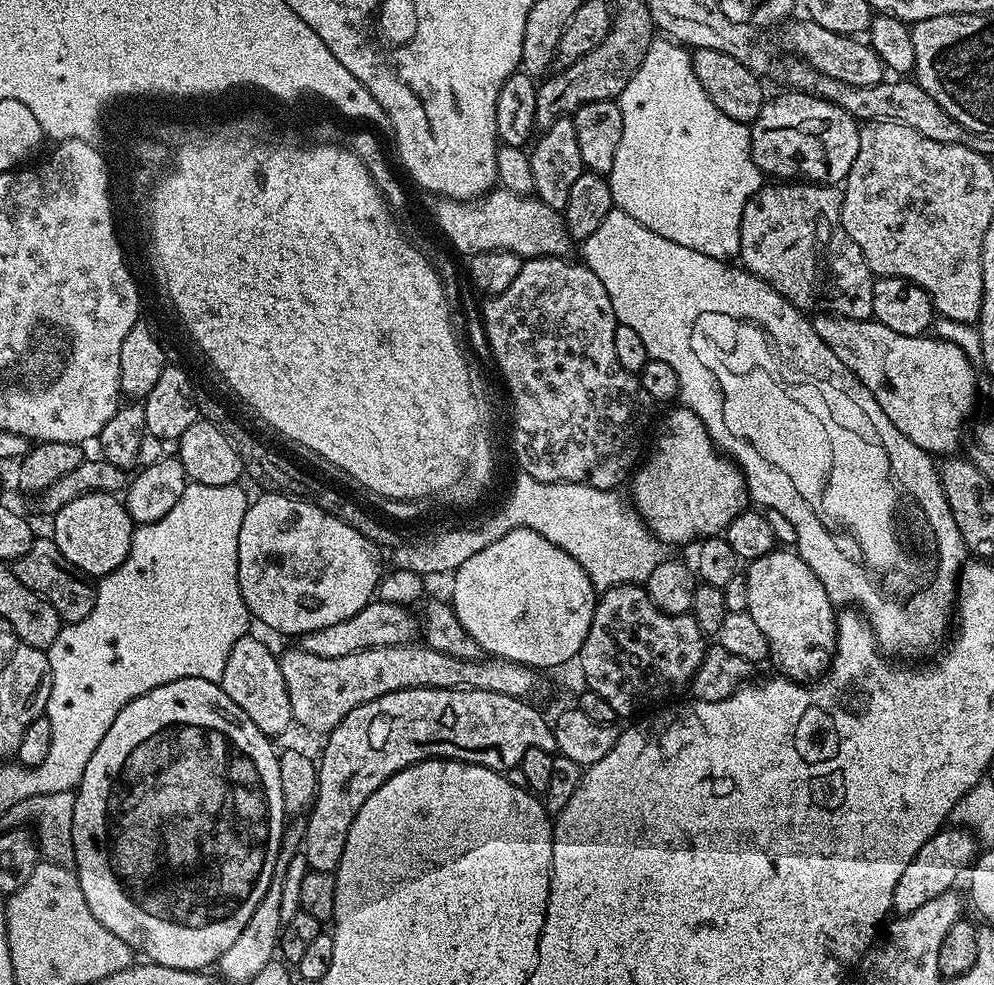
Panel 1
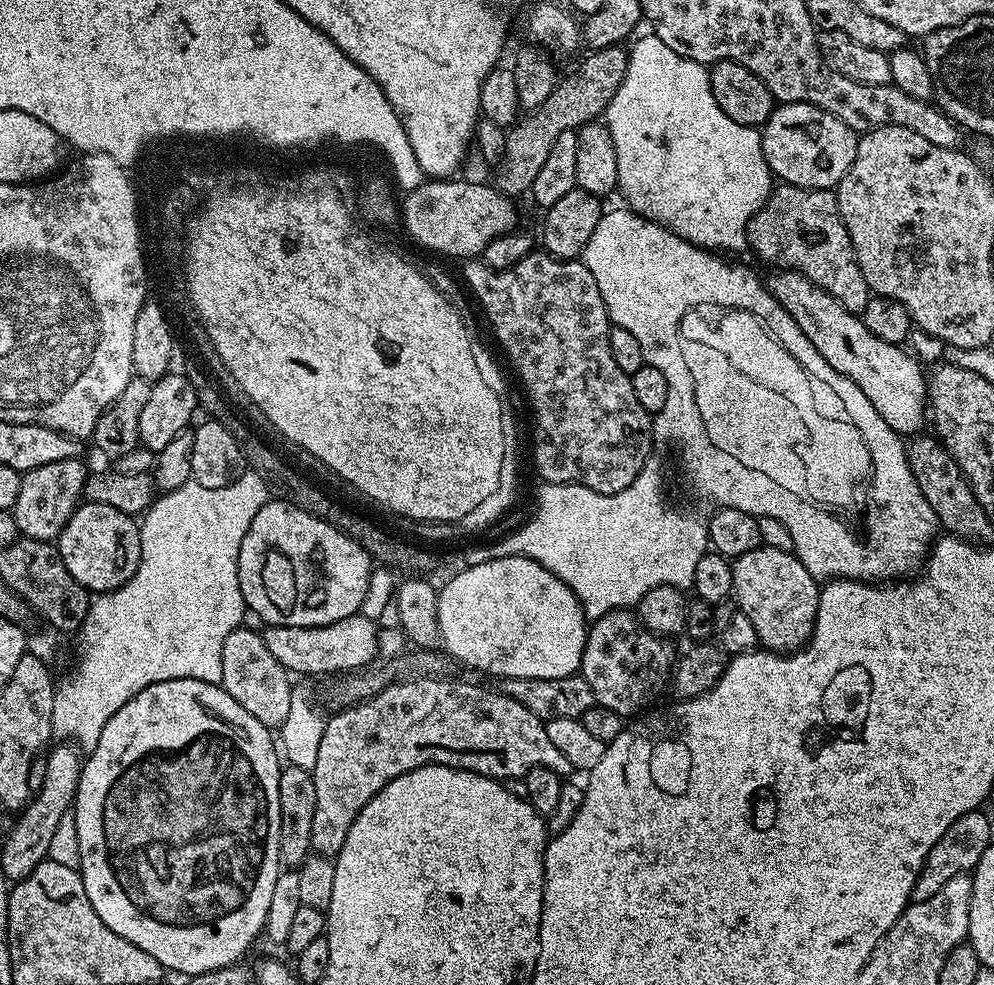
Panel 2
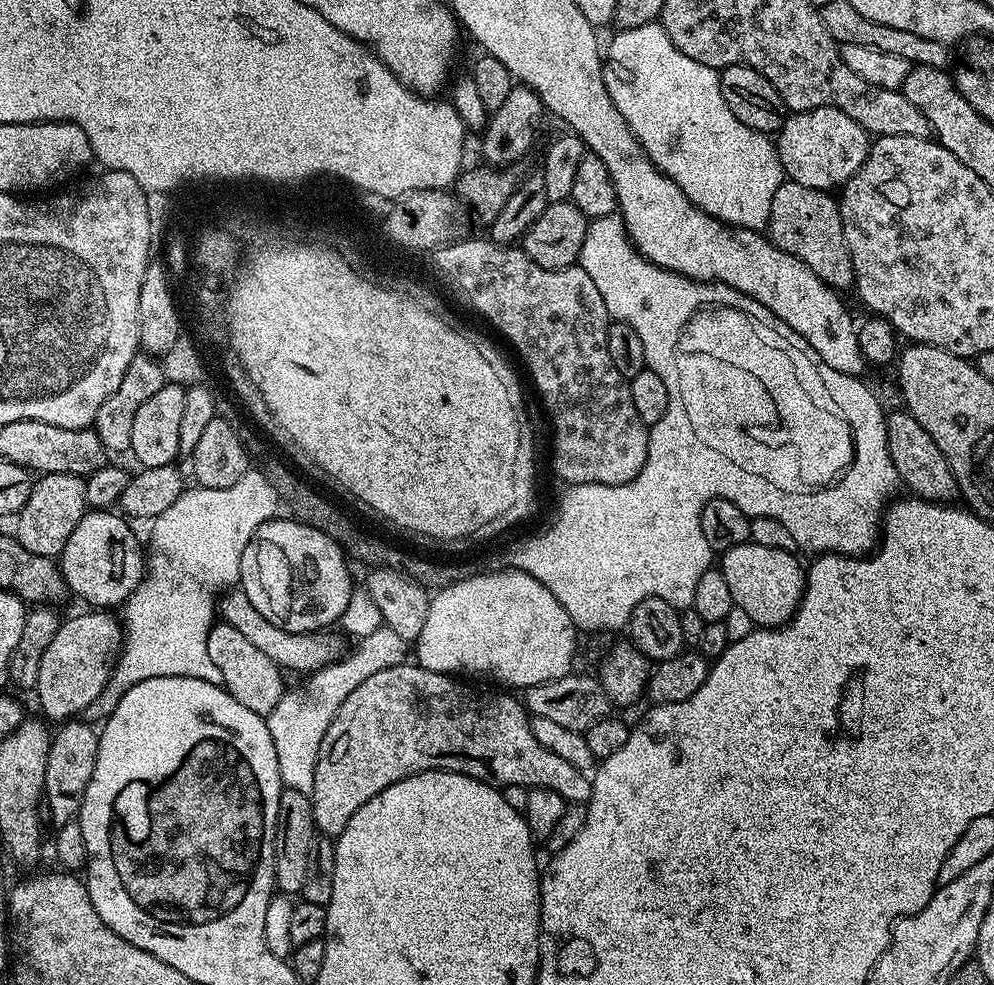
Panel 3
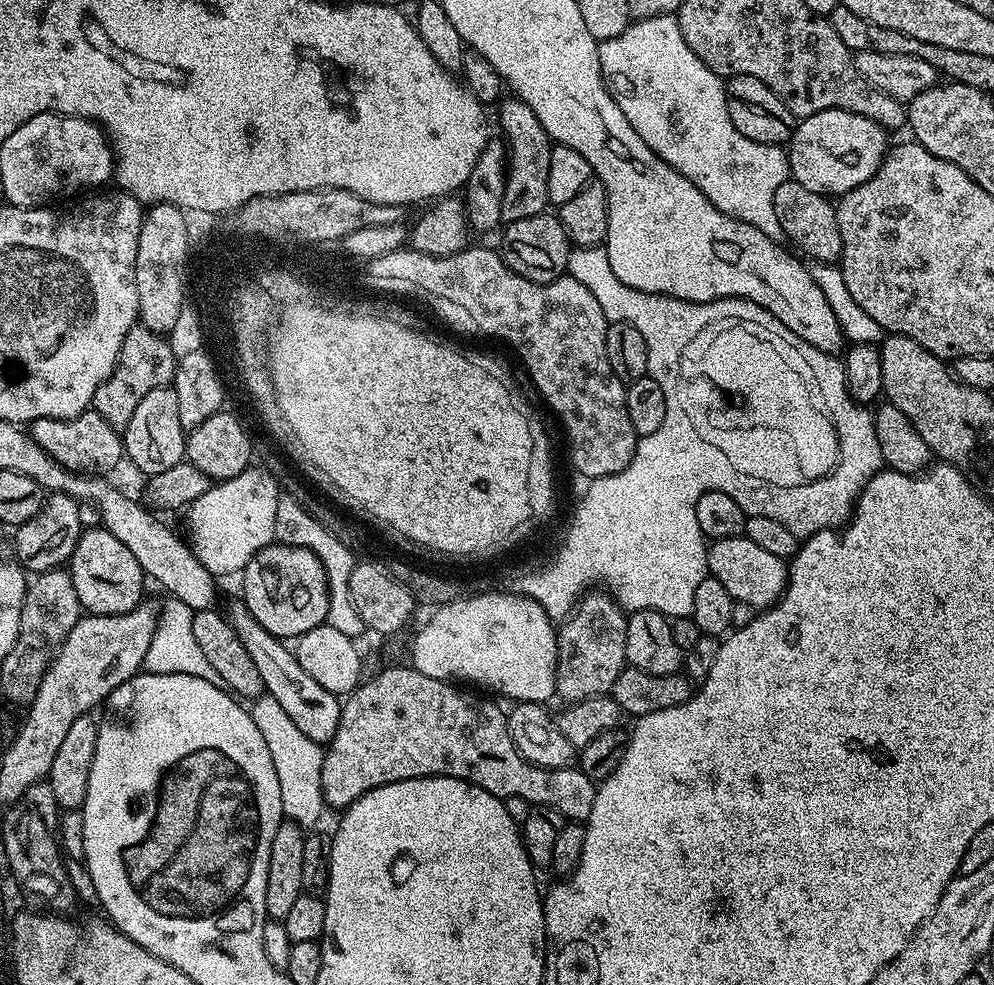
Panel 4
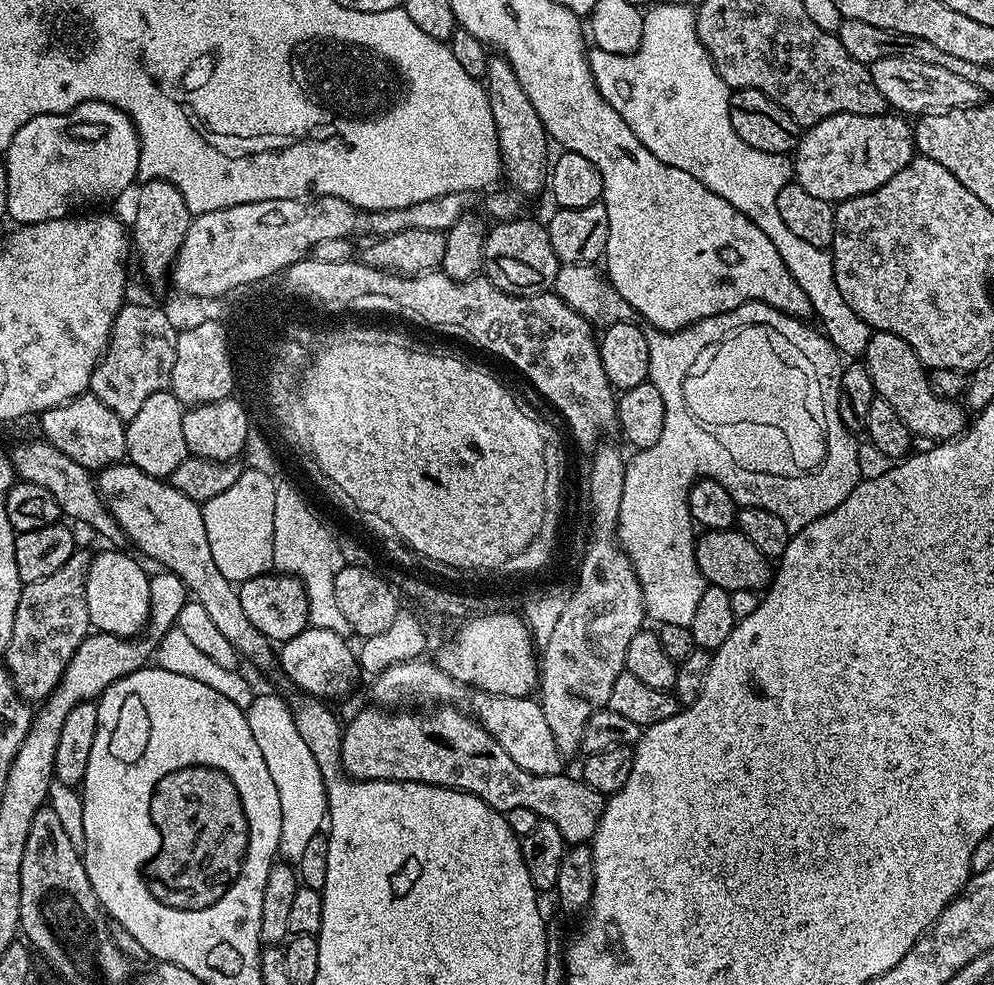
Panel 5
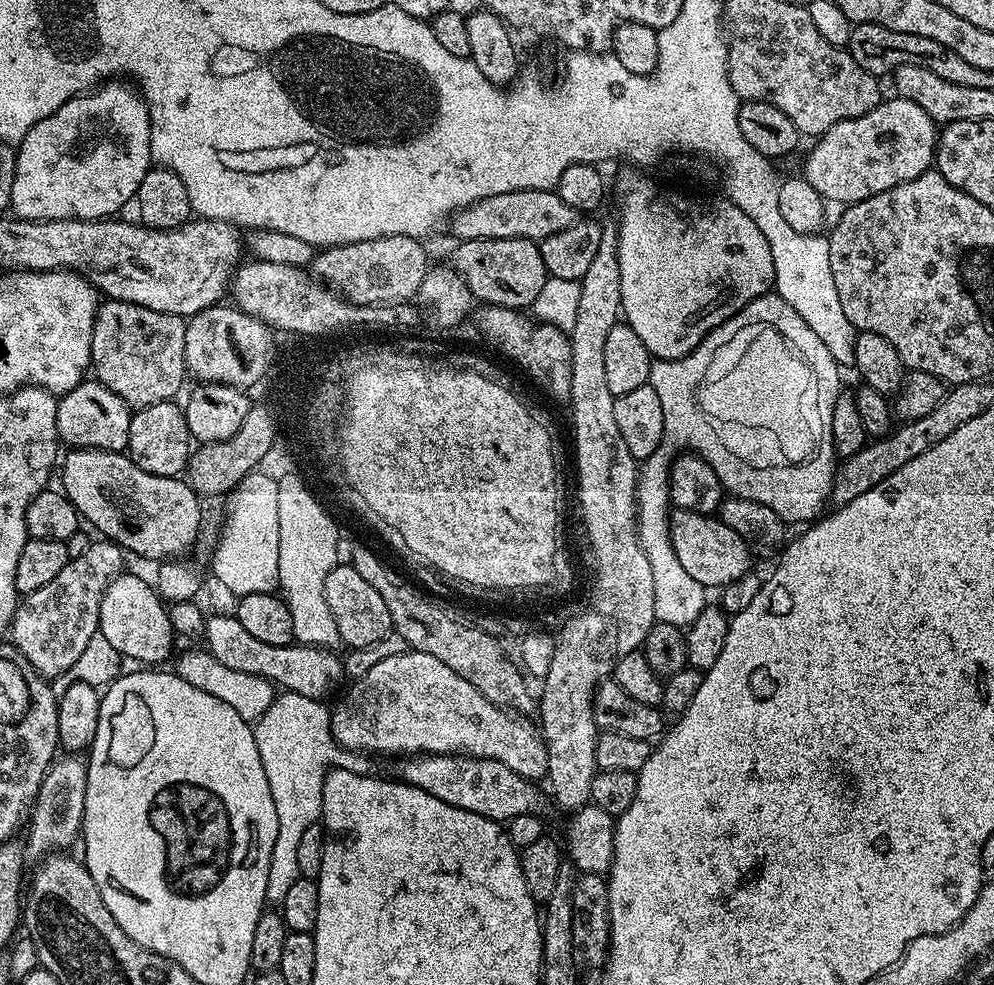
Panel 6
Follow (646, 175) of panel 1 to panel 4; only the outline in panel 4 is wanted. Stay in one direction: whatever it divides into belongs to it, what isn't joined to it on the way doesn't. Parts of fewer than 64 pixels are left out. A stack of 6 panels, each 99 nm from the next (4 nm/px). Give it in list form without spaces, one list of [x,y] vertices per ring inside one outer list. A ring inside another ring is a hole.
[[[675,15],[636,20],[629,23],[626,31],[618,34],[618,38],[601,40],[599,45],[600,69],[604,75],[604,84],[614,98],[614,102],[618,102],[618,110],[622,110],[622,114],[626,114],[626,122],[630,122],[630,126],[634,126],[634,130],[638,130],[638,138],[642,138],[642,142],[646,142],[646,146],[650,146],[650,150],[654,150],[654,154],[658,154],[658,158],[662,158],[667,164],[674,166],[674,170],[678,170],[686,178],[690,178],[690,182],[694,182],[694,186],[698,186],[698,190],[702,190],[702,194],[706,198],[710,198],[710,202],[714,206],[718,206],[718,210],[722,210],[722,214],[733,216],[735,220],[741,220],[762,230],[762,234],[766,234],[766,238],[777,242],[783,241],[785,234],[782,230],[782,222],[778,222],[778,214],[774,214],[774,190],[778,190],[778,186],[782,186],[782,182],[789,179],[788,153],[783,147],[774,144],[754,142],[737,130],[728,113],[728,94],[725,81],[715,72],[710,71],[702,62],[702,58],[698,58],[698,54],[694,54],[694,50],[690,50],[690,46],[686,46],[686,38],[682,38],[682,30],[678,26]]]

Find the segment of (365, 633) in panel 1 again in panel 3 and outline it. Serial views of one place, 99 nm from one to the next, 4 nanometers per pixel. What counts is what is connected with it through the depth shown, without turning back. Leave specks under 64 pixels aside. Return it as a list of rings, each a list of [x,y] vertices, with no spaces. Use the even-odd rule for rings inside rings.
[[[236,586],[231,590],[225,591],[224,596],[218,600],[218,616],[221,621],[234,630],[239,630],[245,638],[255,646],[256,649],[262,650],[270,662],[274,662],[285,673],[304,672],[311,674],[317,672],[320,668],[325,668],[328,664],[335,664],[341,659],[340,640],[332,633],[332,630],[321,630],[318,632],[291,632],[282,630],[282,626],[274,626],[262,614],[258,614],[258,609],[254,607],[254,602],[246,598],[244,589]]]

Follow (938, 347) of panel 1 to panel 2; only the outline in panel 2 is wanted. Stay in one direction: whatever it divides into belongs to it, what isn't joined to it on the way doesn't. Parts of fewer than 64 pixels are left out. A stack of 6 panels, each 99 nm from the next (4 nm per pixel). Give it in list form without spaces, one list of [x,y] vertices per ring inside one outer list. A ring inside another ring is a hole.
[[[776,270],[771,274],[773,276],[767,277],[766,280],[768,293],[784,307],[786,314],[790,314],[790,318],[794,318],[794,322],[798,322],[802,334],[810,338],[814,350],[818,350],[818,354],[822,354],[822,358],[826,358],[826,362],[830,362],[830,366],[838,370],[838,374],[850,378],[850,382],[854,382],[858,390],[862,390],[862,394],[870,398],[870,406],[874,406],[874,410],[882,414],[882,422],[886,422],[890,430],[894,430],[902,438],[917,435],[923,429],[920,427],[926,424],[928,406],[928,381],[926,372],[920,369],[919,362],[910,353],[903,352],[904,348],[901,345],[883,341],[882,338],[872,334],[857,313],[846,310],[846,306],[842,306],[838,298],[834,298],[826,290],[810,282],[810,278],[806,278],[801,272]]]

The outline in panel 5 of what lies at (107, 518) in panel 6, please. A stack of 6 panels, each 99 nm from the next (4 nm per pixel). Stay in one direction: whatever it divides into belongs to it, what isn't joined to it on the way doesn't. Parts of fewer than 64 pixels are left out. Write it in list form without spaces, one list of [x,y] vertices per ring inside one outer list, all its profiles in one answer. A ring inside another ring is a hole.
[[[131,462],[113,464],[103,469],[98,476],[100,499],[108,505],[109,512],[116,518],[125,537],[132,539],[137,553],[145,552],[152,560],[160,563],[161,569],[173,572],[184,580],[191,599],[196,600],[210,614],[214,626],[236,647],[245,661],[256,668],[268,668],[277,663],[273,641],[268,640],[246,618],[242,610],[237,585],[223,576],[222,570],[210,554],[210,538],[206,538],[204,510],[196,501],[186,498],[171,483],[155,476],[147,476],[141,468],[135,468]]]

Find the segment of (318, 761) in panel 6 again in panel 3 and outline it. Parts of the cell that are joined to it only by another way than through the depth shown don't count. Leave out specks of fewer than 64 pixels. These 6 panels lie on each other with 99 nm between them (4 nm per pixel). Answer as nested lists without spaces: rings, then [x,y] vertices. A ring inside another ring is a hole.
[[[381,627],[359,637],[356,649],[325,668],[311,673],[304,684],[304,692],[285,691],[284,697],[274,706],[268,717],[270,738],[274,738],[274,754],[278,754],[280,783],[284,788],[311,793],[314,786],[314,766],[318,762],[318,750],[330,722],[338,714],[342,702],[371,678],[378,670],[405,663],[410,656],[409,641],[403,640],[394,630]]]

